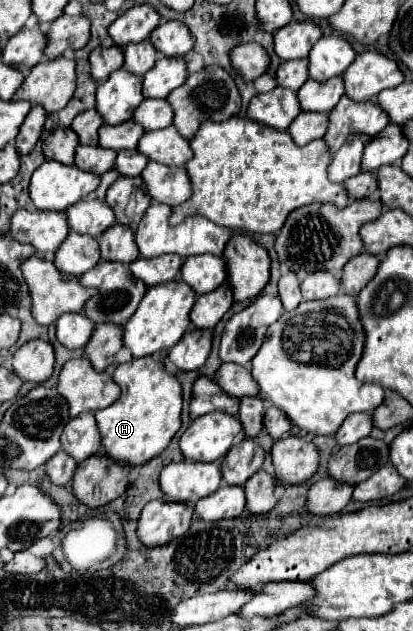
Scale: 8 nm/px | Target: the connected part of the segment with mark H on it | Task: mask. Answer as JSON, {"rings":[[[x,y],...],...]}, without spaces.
{"rings":[[[151,357],[131,359],[127,363],[115,365],[113,379],[121,387],[121,397],[107,409],[95,413],[103,437],[103,449],[115,461],[127,461],[129,465],[139,467],[151,461],[153,457],[161,455],[161,451],[167,449],[173,435],[181,429],[183,389],[177,377],[167,373],[165,365]]]}

